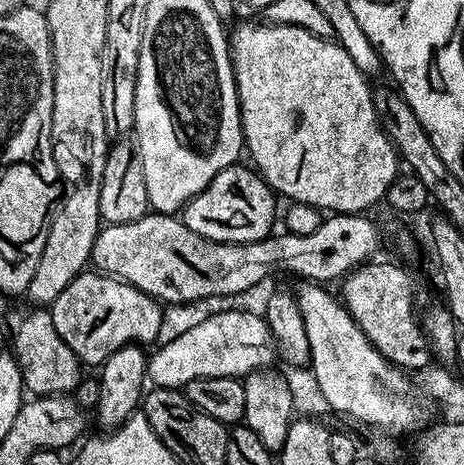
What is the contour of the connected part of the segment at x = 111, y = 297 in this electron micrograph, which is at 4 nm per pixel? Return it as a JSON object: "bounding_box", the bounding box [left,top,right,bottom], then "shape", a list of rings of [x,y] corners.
{"bounding_box":[49,271,163,366],"shape":[[[83,271],[68,283],[63,293],[49,306],[56,335],[72,347],[83,366],[101,366],[120,347],[131,343],[157,342],[162,329],[163,306],[154,297],[105,273]]]}

